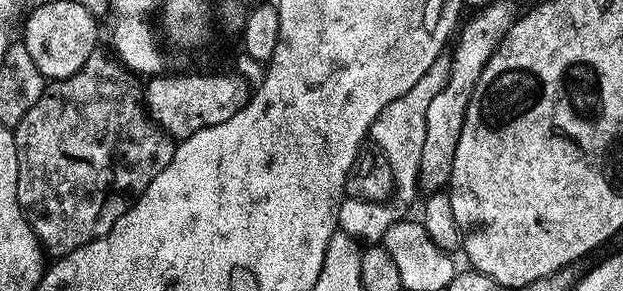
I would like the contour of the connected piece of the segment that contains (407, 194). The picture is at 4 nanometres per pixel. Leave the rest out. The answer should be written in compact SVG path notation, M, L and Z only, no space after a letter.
M448 54L441 55L423 77L419 77L417 84L412 89L407 89L403 97L395 97L381 110L379 117L371 128L371 139L382 153L391 161L391 173L393 174L392 201L384 203L368 203L358 199L342 198L341 208L337 211L337 226L343 233L353 240L365 245L377 245L382 242L387 229L393 223L398 223L406 214L405 211L413 203L413 198L419 195L417 178L419 177L419 157L423 157L423 136L427 134L427 108L431 101L438 96L439 91L447 85L449 80Z

